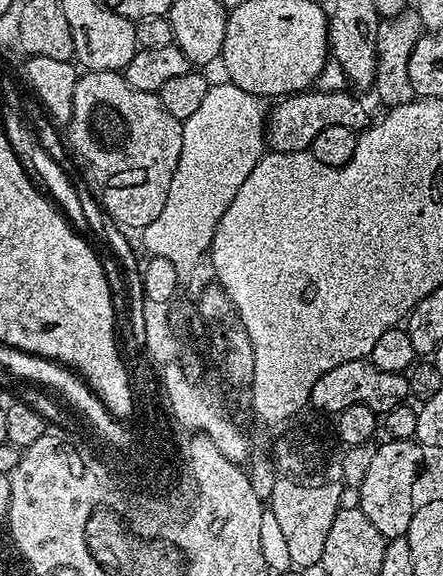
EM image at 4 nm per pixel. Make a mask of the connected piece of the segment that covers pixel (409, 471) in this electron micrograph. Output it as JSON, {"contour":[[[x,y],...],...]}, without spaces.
{"contour":[[[410,438],[383,440],[383,443],[375,446],[365,480],[361,480],[357,487],[357,505],[361,512],[365,512],[365,516],[369,516],[373,528],[377,528],[383,538],[401,538],[406,535],[415,515],[413,488],[422,465],[423,452],[418,441]]]}

